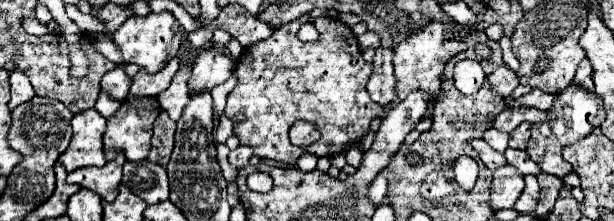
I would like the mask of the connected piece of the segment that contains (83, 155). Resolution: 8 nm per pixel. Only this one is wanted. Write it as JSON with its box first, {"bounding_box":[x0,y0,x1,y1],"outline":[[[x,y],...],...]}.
{"bounding_box":[58,109,106,171],"outline":[[[96,109],[76,113],[72,117],[72,139],[68,149],[58,157],[58,161],[66,167],[66,171],[74,171],[80,167],[106,163],[102,153],[102,135],[106,129],[106,119],[98,115]]]}

